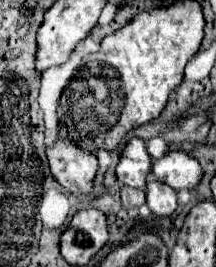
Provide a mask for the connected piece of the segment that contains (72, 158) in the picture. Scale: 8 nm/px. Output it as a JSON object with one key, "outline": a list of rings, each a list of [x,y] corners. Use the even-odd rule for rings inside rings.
{"outline":[[[59,120],[55,144],[47,148],[47,158],[51,174],[61,186],[71,190],[75,184],[79,194],[91,192],[91,182],[97,172],[97,158],[85,148],[73,144],[63,120]]]}

